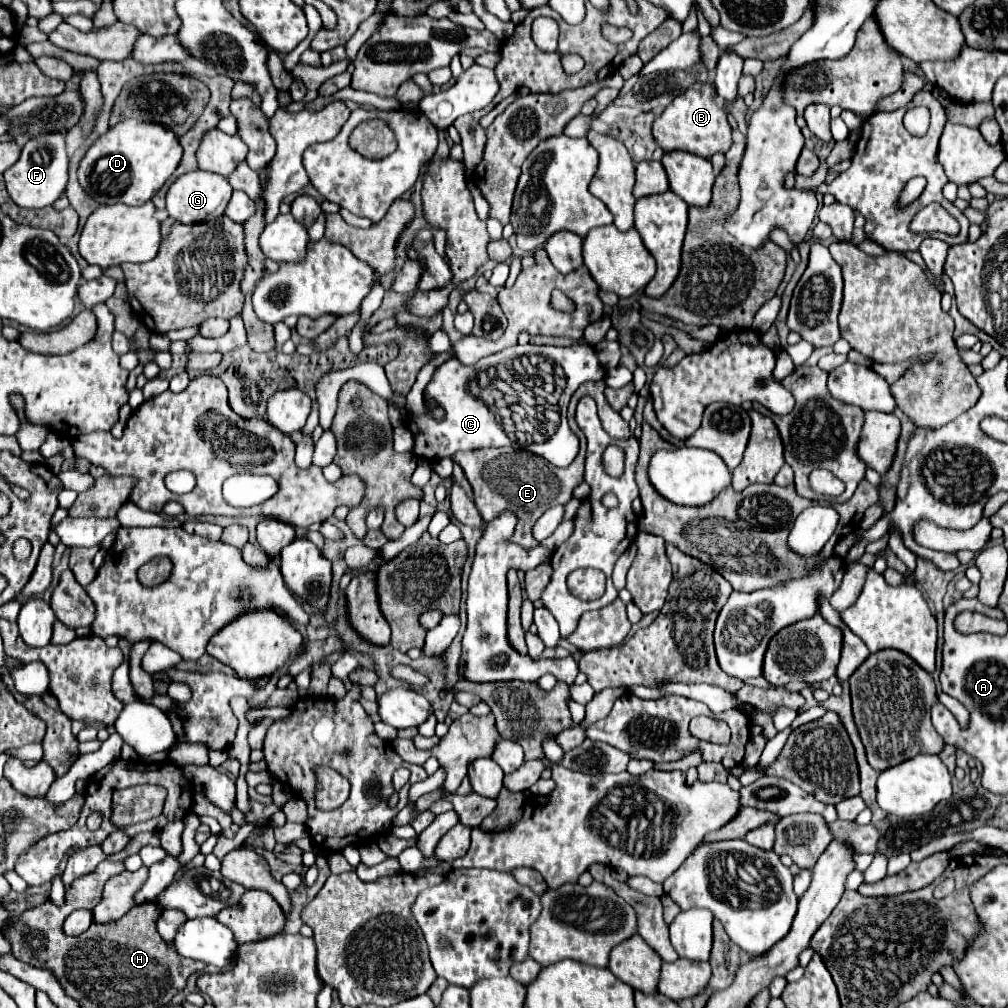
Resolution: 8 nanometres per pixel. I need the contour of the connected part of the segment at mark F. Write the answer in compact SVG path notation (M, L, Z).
M47 133L27 141L17 163L13 163L3 173L9 197L19 207L25 207L25 209L43 209L53 205L67 187L67 163L69 163L69 157L65 153L65 135Z

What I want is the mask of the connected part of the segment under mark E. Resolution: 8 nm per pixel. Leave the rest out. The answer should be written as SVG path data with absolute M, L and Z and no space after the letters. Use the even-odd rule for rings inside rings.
M511 445L501 449L475 449L465 453L455 453L451 459L463 467L475 491L475 505L481 517L485 521L491 521L493 517L497 517L497 513L501 513L501 509L515 511L519 523L515 529L513 543L521 547L537 547L539 541L535 541L531 535L533 523L547 511L547 505L567 503L571 499L573 489L583 481L585 457L577 457L569 467L559 469L555 465L549 465L543 457L537 457L535 453ZM503 473L505 473L505 485L503 485Z

